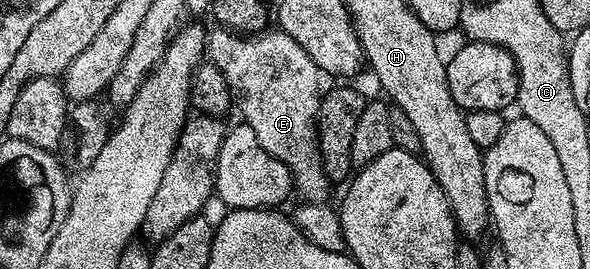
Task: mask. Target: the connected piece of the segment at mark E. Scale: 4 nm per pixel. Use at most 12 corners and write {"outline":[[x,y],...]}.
{"outline":[[219,26],[206,56],[243,123],[327,201],[322,73],[279,30]]}

